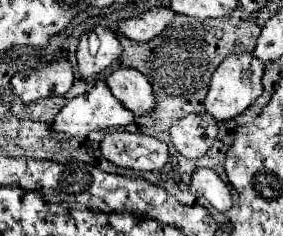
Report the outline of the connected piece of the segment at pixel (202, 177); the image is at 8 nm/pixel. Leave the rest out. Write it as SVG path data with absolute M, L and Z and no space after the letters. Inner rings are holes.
M198 167L192 173L190 193L196 197L204 197L210 201L212 207L226 213L232 207L232 193L228 185L208 167Z

